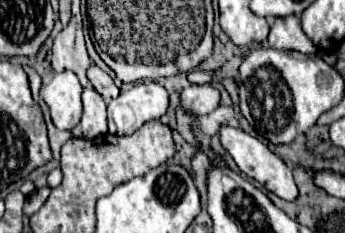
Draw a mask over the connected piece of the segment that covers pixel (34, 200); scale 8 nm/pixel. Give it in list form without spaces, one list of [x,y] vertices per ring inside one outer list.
[[[45,186],[45,188],[39,188],[39,190],[35,190],[33,194],[29,194],[29,196],[27,196],[27,202],[25,202],[23,212],[25,212],[27,216],[35,214],[35,212],[37,212],[45,202],[47,202],[49,192],[51,192],[51,188],[49,188],[49,186]]]

